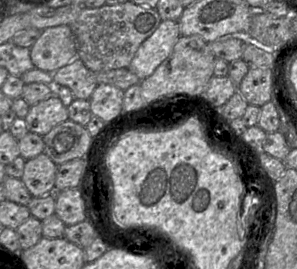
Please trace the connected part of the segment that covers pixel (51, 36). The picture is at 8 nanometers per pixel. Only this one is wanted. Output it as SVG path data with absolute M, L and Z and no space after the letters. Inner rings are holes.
M69 25L49 27L41 31L30 48L34 67L54 73L77 58L76 40Z

